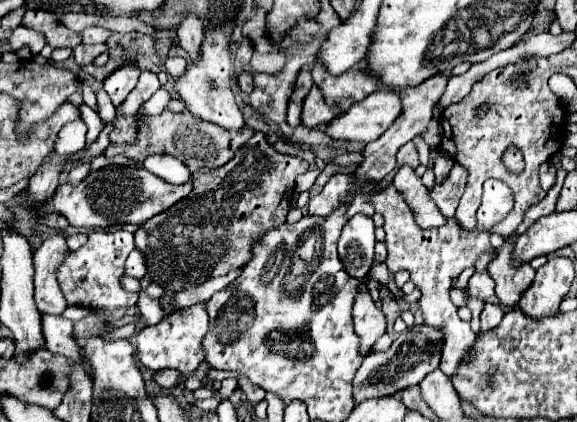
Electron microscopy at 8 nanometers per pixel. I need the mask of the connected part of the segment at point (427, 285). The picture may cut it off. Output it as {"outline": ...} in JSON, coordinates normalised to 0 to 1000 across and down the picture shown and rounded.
{"outline":[[[586,410],[562,438],[562,448],[551,462],[537,467],[534,505],[537,509],[568,514],[572,505],[579,505],[579,495],[586,495],[593,486],[596,472],[610,476],[617,462],[638,462],[638,476],[666,514],[669,585],[672,585],[672,609],[669,609],[672,647],[683,656],[683,647],[693,642],[693,637],[711,642],[714,666],[721,671],[721,680],[728,690],[724,723],[728,723],[735,761],[742,770],[756,770],[756,775],[763,775],[769,784],[769,827],[766,827],[763,874],[780,893],[780,889],[787,889],[790,870],[797,865],[797,855],[808,841],[808,827],[818,818],[818,803],[825,799],[825,789],[815,780],[815,765],[801,761],[794,751],[790,727],[780,713],[778,687],[783,680],[783,661],[794,656],[808,633],[821,633],[825,618],[832,614],[832,604],[856,595],[853,581],[849,581],[849,543],[860,528],[867,528],[887,500],[887,491],[891,491],[887,448],[880,438],[873,438],[870,429],[846,424],[842,443],[839,443],[835,486],[828,495],[828,533],[825,533],[825,543],[804,547],[797,538],[797,547],[794,547],[790,519],[776,519],[766,538],[731,543],[721,528],[718,505],[714,505],[711,486],[704,481],[700,462],[693,453],[686,453],[686,443],[672,438],[666,448],[648,448],[652,438],[655,438],[652,429],[638,429],[638,434],[617,438],[617,424],[610,415]]]}

